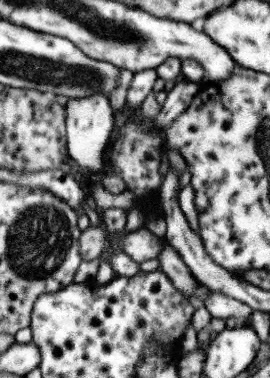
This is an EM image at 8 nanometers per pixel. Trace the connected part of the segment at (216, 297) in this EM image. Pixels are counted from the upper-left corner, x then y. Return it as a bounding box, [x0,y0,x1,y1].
[203,291,253,326]

